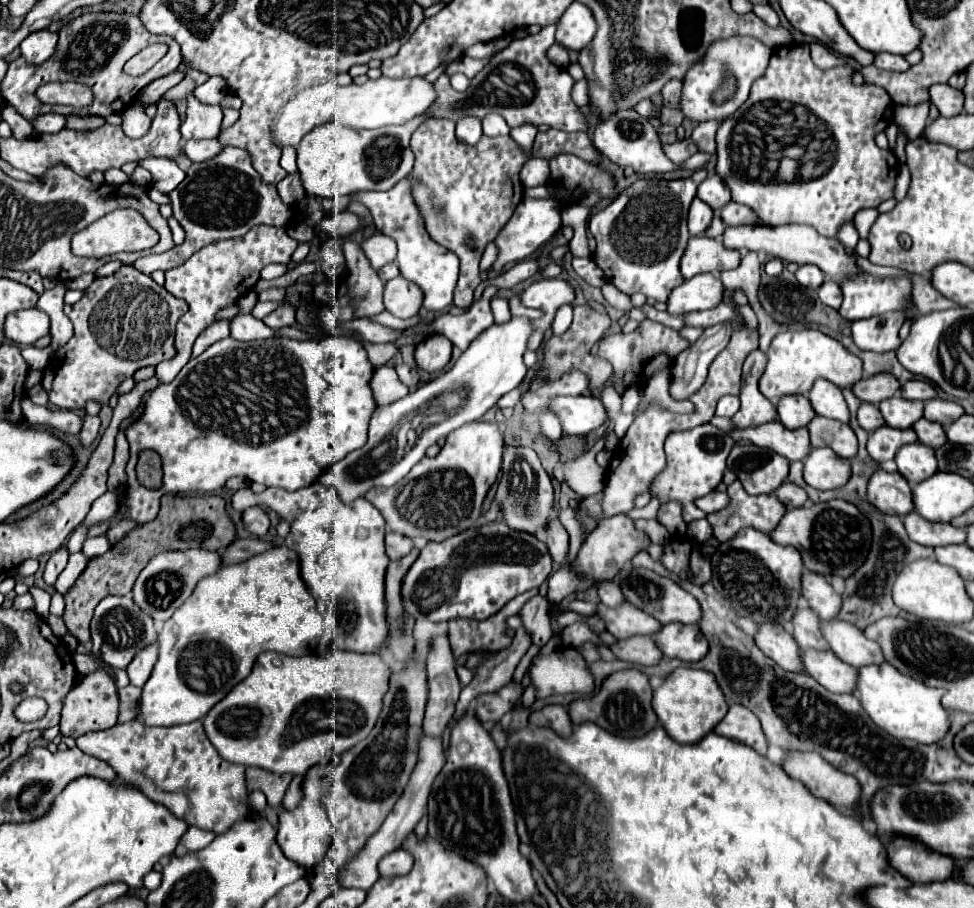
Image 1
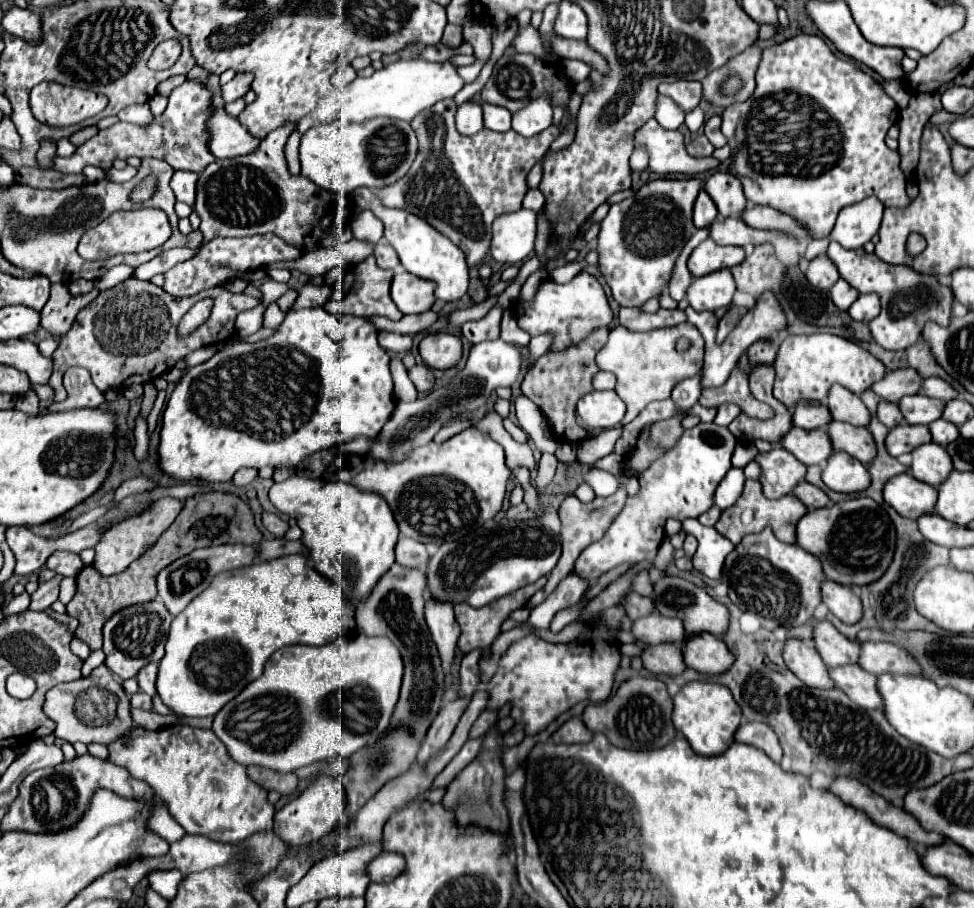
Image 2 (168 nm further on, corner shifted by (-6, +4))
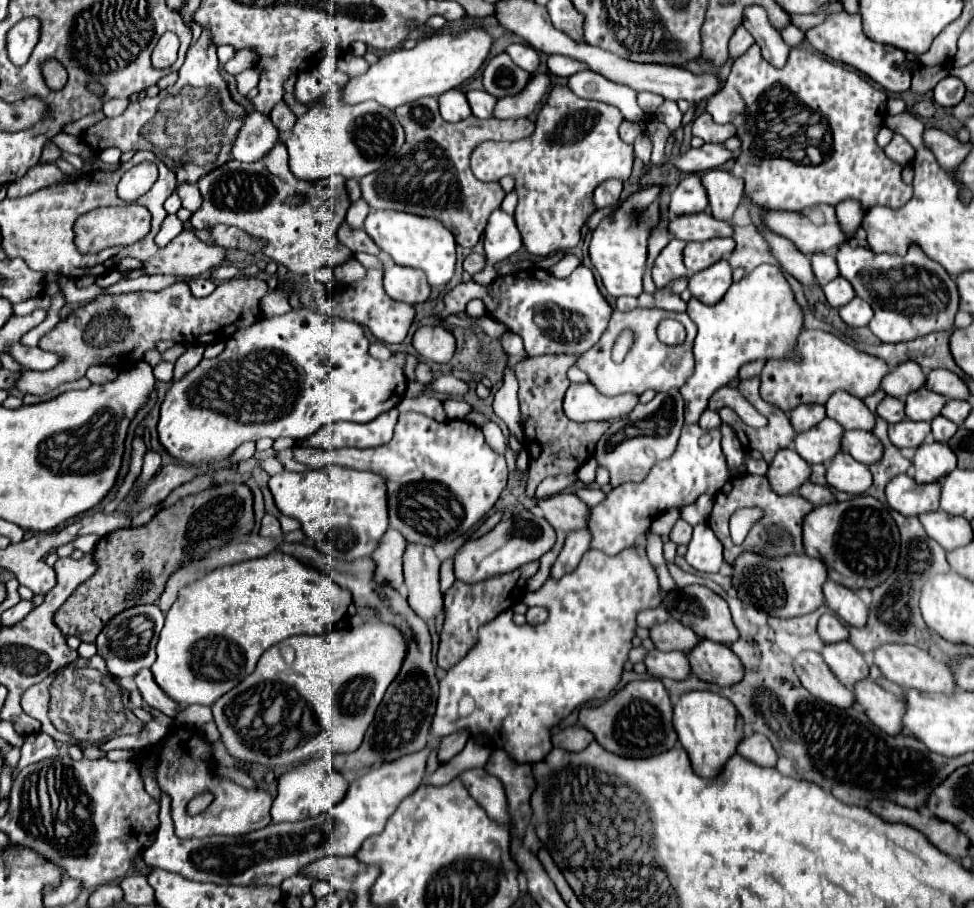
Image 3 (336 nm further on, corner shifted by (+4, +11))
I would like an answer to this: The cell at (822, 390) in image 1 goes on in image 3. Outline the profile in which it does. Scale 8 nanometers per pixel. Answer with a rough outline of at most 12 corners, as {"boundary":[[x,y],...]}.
{"boundary":[[834,391],[826,401],[830,419],[844,429],[872,431],[874,413],[862,399]]}

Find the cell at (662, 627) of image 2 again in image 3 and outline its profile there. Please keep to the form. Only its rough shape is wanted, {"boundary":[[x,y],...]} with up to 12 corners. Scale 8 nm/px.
{"boundary":[[678,621],[650,627],[660,651],[690,651],[700,639]]}

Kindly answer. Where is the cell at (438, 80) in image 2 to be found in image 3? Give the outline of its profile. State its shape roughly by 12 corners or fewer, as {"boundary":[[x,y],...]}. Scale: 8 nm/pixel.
{"boundary":[[470,29],[388,51],[342,101],[396,109],[462,85],[492,37]]}

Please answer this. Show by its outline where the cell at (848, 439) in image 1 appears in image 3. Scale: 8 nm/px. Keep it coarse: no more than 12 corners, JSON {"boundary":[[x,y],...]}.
{"boundary":[[844,431],[842,449],[864,465],[882,457],[870,431]]}

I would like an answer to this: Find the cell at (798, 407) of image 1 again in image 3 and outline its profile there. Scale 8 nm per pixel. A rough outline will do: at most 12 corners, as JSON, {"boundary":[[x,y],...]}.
{"boundary":[[798,405],[790,411],[800,433],[826,417],[824,405]]}

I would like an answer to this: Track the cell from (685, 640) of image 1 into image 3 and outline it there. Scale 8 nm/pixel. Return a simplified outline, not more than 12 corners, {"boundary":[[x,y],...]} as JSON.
{"boundary":[[700,639],[686,657],[692,675],[732,685],[742,663],[728,645]]}

